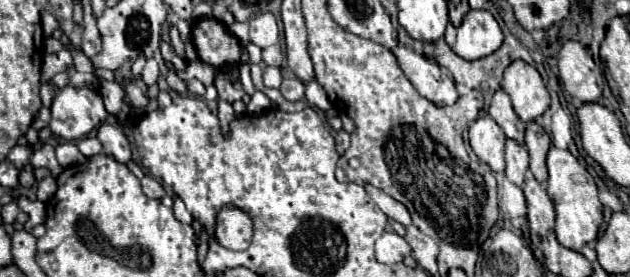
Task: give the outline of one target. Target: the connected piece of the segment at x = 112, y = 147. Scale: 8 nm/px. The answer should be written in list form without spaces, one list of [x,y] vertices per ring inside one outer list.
[[[101,123],[97,127],[97,139],[101,141],[105,153],[113,155],[119,163],[127,163],[131,159],[131,143],[119,125]]]

